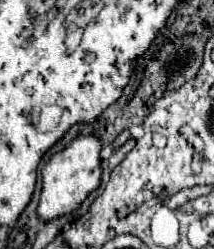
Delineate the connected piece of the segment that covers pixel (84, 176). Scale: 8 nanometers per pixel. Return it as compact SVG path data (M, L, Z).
M78 135L62 151L54 153L42 169L42 197L38 205L38 215L42 221L56 219L80 207L90 191L98 189L102 177L102 159L100 159L102 141L96 135Z

